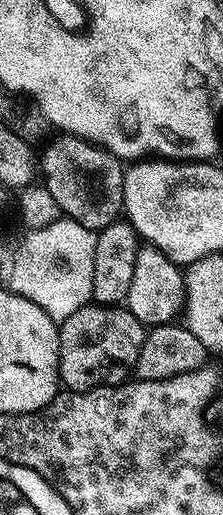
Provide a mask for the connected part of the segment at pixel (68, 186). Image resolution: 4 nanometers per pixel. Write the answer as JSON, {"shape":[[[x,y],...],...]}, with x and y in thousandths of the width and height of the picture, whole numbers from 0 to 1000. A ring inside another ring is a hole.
{"shape":[[[256,262],[229,274],[175,297],[179,350],[211,363],[211,371],[229,371],[229,381],[247,384],[247,394],[265,394],[296,423],[368,435],[381,443],[430,449],[475,445],[552,414],[552,348],[565,322],[543,307],[493,297],[484,289],[413,282],[368,266]]]}

